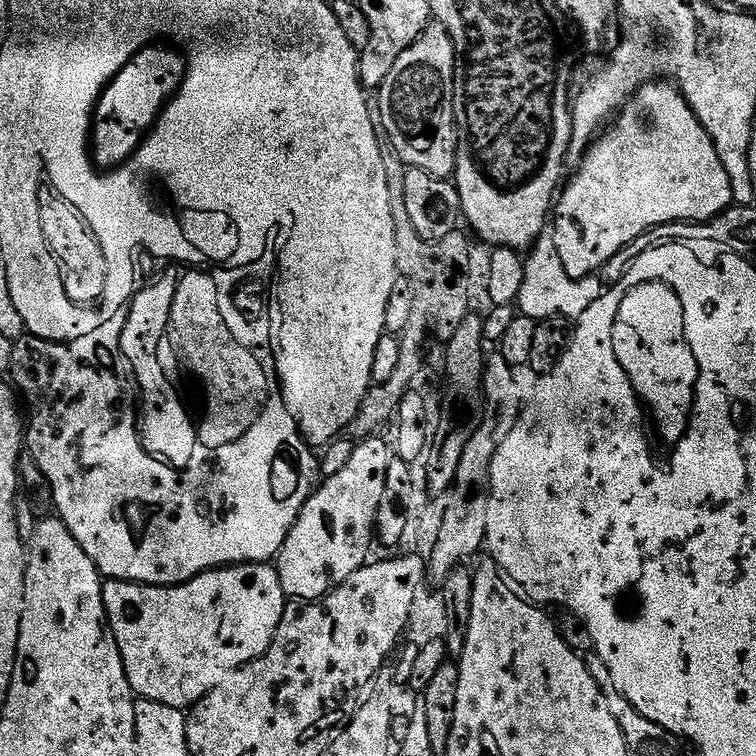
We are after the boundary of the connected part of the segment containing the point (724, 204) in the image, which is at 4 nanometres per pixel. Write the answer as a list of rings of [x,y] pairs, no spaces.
[[[649,82],[641,86],[637,92],[627,101],[628,105],[624,109],[619,109],[620,117],[616,120],[613,128],[605,127],[603,131],[592,141],[591,147],[584,155],[584,159],[575,169],[576,177],[572,181],[563,185],[562,191],[558,196],[558,203],[554,208],[554,224],[556,229],[551,229],[550,235],[554,238],[558,258],[562,258],[562,266],[566,266],[566,274],[574,281],[583,281],[583,276],[588,276],[591,272],[599,273],[604,264],[610,262],[619,252],[627,249],[627,244],[632,244],[635,240],[639,241],[645,232],[652,228],[657,228],[660,224],[675,224],[678,220],[690,220],[699,222],[702,220],[713,220],[727,208],[733,207],[732,183],[730,174],[726,174],[726,166],[722,166],[722,158],[718,158],[718,150],[710,138],[710,134],[702,126],[702,122],[694,114],[694,110],[686,102],[684,95],[679,88],[671,82]]]

